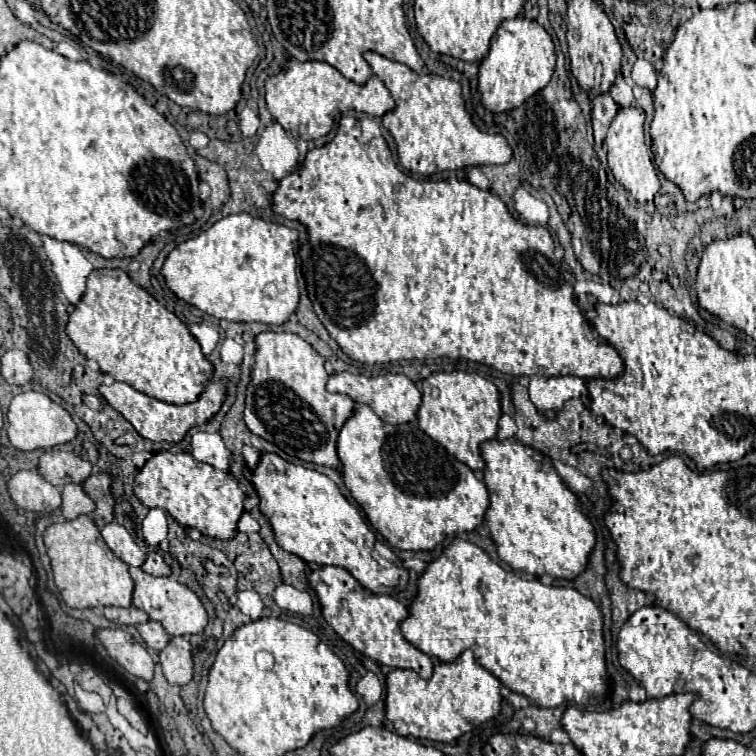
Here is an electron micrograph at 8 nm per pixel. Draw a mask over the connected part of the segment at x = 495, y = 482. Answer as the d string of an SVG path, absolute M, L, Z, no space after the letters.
M490 439L480 445L480 455L486 463L484 467L484 485L490 493L490 505L486 509L484 521L490 529L490 537L496 543L498 557L506 561L514 571L524 571L534 577L552 575L574 579L580 571L586 569L588 555L594 547L594 527L588 517L578 509L576 495L560 481L558 473L546 465L538 451L532 447L518 443L516 439Z

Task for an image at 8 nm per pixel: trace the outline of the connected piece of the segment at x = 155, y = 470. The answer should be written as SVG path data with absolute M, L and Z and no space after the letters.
M186 451L154 453L134 475L134 493L142 505L150 509L160 507L182 527L194 527L202 535L216 539L232 539L232 535L236 535L236 523L244 513L246 499L238 481L230 473L216 471L212 465L192 459Z

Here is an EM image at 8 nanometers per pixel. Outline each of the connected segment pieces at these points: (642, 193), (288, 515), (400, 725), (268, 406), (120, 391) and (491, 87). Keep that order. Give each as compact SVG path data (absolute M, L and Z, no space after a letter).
M638 107L620 109L608 129L608 135L604 139L604 147L608 151L608 167L614 175L614 179L626 191L630 191L630 195L638 203L652 201L660 189L660 181L658 181L654 163L652 163L652 151L644 143L644 111Z
M262 453L250 479L260 497L260 513L268 517L276 543L316 565L338 565L348 569L366 589L374 593L394 593L406 587L408 573L394 561L394 553L382 543L362 519L360 511L340 493L336 483L326 475L288 463L276 453Z
M464 651L452 663L436 661L430 679L420 679L420 675L412 669L394 669L386 675L386 719L392 723L394 731L404 737L454 743L462 733L472 731L478 723L496 717L500 713L500 703L500 681L472 659L472 651Z
M264 331L254 337L254 343L256 355L244 409L248 429L278 445L290 457L326 467L340 467L336 435L356 405L348 395L326 391L328 373L324 369L324 357L296 333Z
M108 381L98 387L102 399L108 405L112 405L124 419L128 419L142 437L146 437L150 441L168 441L168 443L178 443L190 427L206 423L220 409L220 405L224 401L224 389L226 389L226 381L212 381L204 387L204 391L200 393L200 397L196 401L184 403L184 405L170 405L170 403L158 401L154 397L148 397L120 381Z
M526 17L502 21L490 41L490 53L478 69L478 91L482 105L492 113L520 107L520 103L548 85L554 73L554 65L554 43L536 21L530 21Z

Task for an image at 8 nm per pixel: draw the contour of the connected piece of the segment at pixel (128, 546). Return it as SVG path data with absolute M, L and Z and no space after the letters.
M108 523L100 529L106 545L116 553L116 557L120 557L124 563L132 565L132 567L140 567L146 559L146 553L140 551L140 547L136 545L136 541L132 539L132 535L118 523Z

